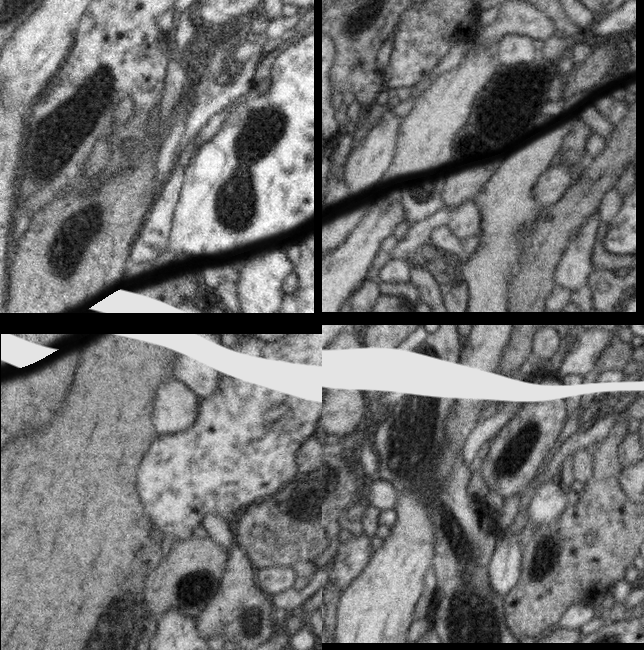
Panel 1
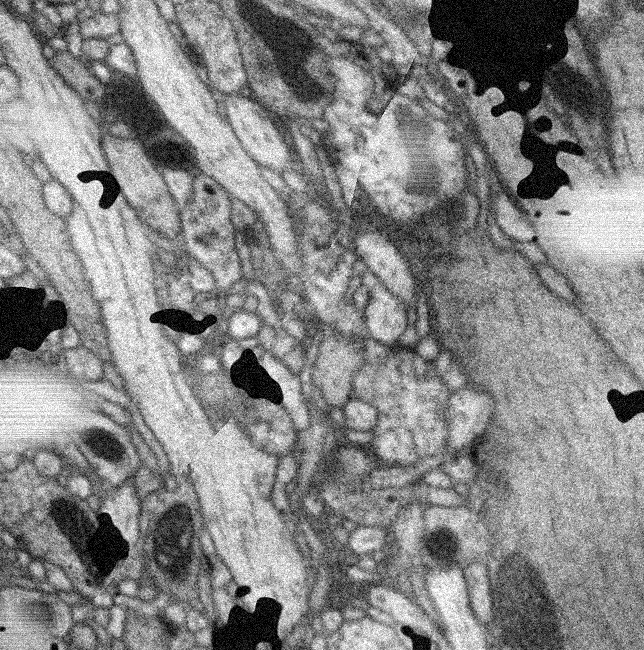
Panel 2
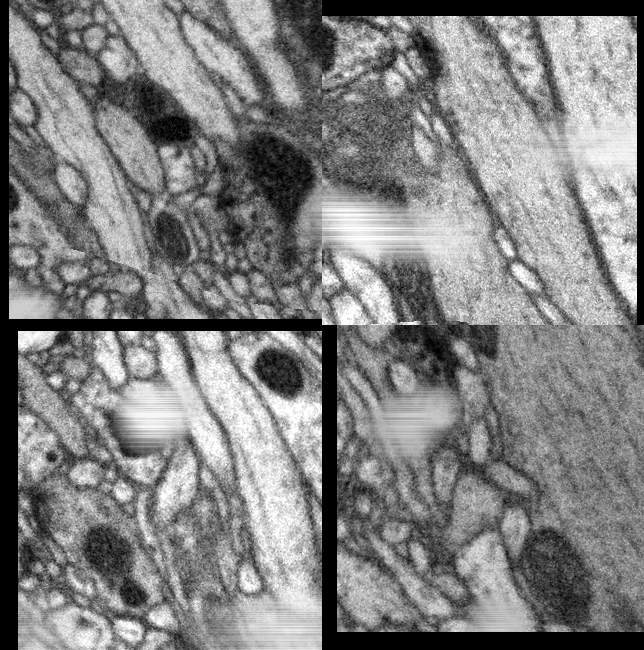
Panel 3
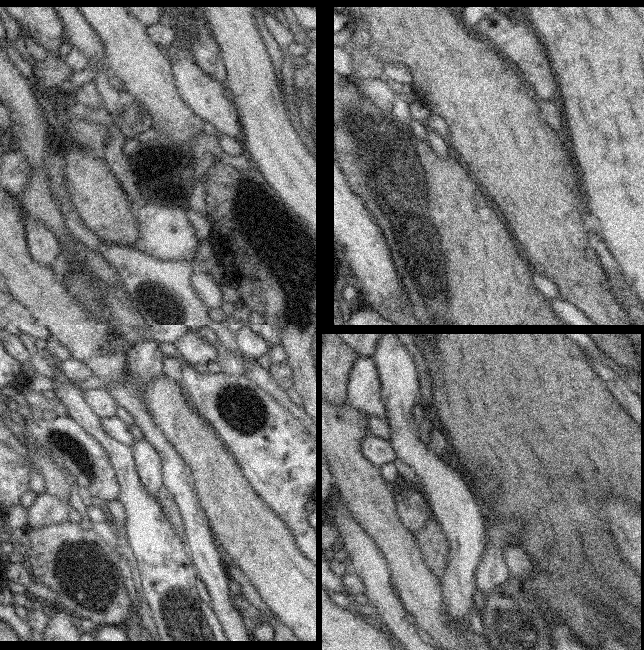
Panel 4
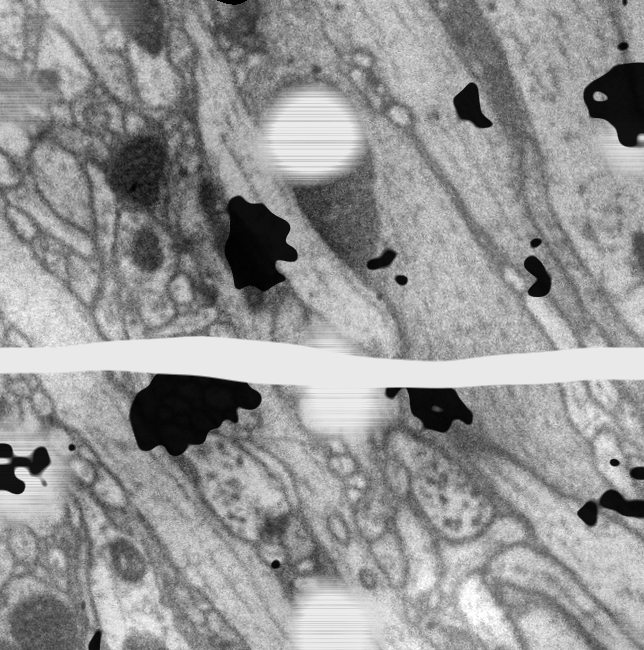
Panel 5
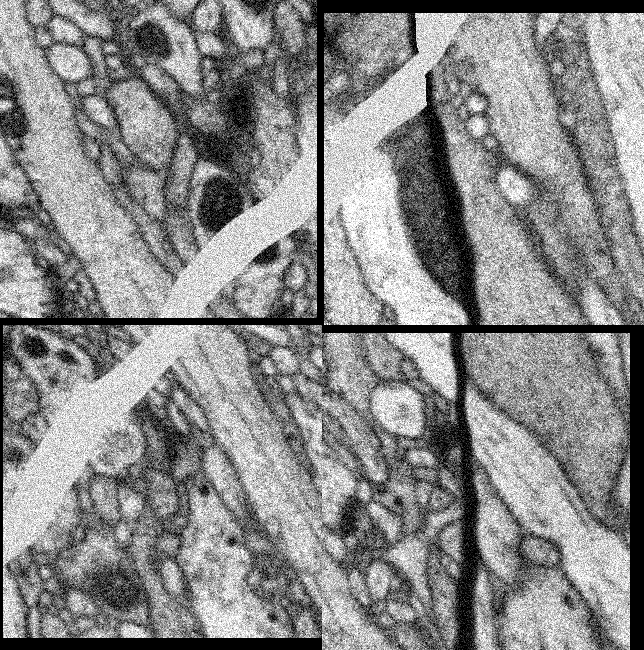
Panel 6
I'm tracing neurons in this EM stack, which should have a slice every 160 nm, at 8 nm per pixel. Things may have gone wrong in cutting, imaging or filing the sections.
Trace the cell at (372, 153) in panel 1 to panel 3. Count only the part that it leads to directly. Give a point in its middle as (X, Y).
(216, 55)

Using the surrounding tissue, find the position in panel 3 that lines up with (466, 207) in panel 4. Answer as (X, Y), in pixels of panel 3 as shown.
(443, 159)

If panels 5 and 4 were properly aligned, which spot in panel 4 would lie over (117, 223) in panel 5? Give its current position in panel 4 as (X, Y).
(142, 222)

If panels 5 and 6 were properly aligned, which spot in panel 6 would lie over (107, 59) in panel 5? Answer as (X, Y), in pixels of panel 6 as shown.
(206, 22)

